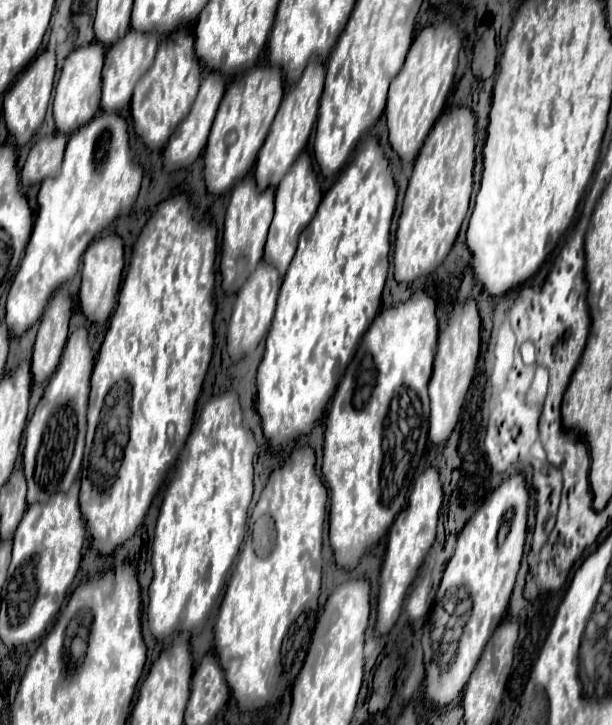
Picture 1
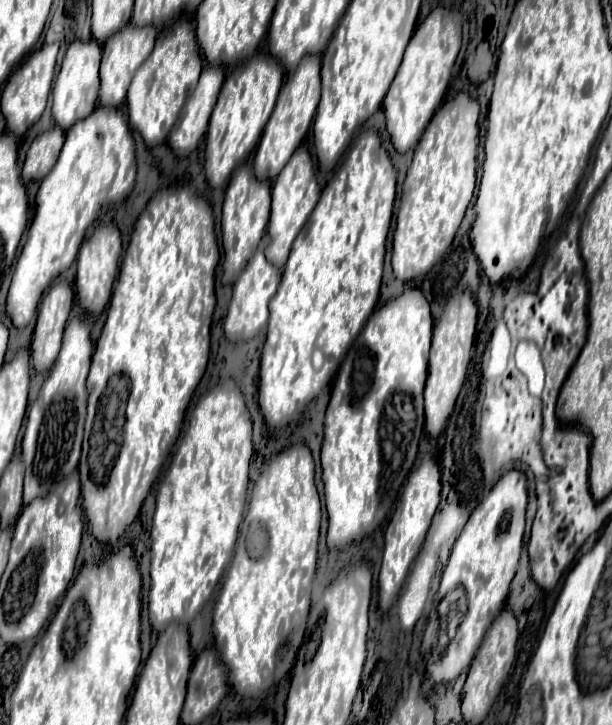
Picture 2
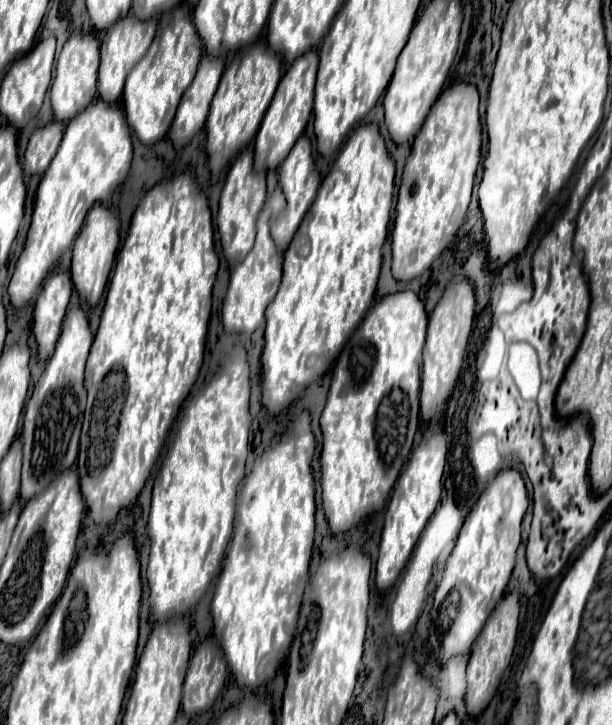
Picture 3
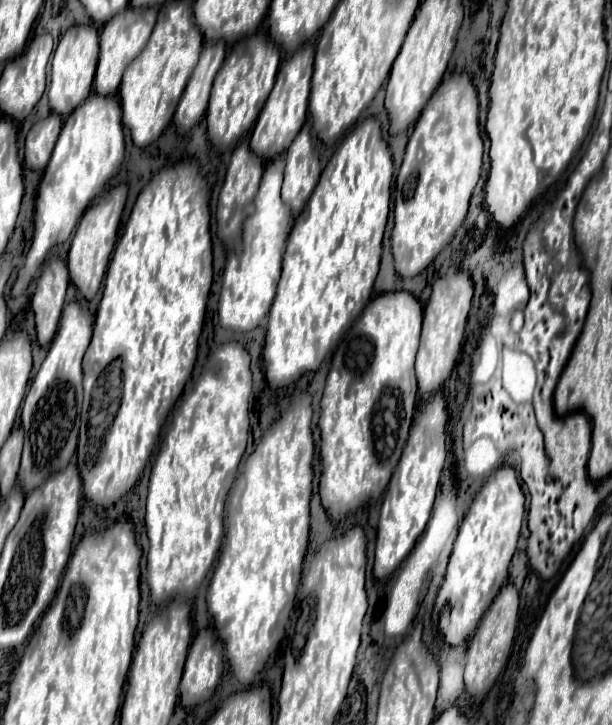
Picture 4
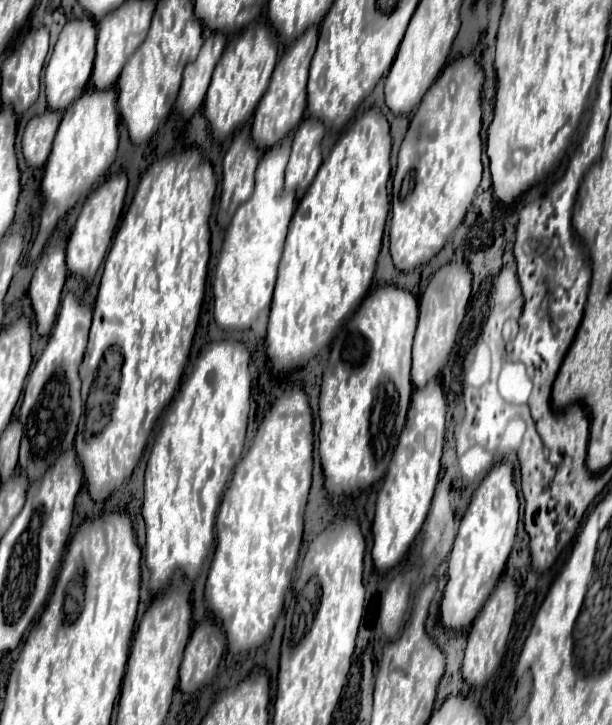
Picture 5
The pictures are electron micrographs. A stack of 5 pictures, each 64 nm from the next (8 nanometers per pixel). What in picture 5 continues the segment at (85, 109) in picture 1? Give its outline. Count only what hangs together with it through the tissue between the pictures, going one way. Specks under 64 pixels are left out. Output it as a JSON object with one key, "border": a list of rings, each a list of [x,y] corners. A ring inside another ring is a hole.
{"border":[[[72,18],[64,24],[54,52],[50,56],[48,68],[46,68],[46,96],[48,96],[48,106],[52,110],[64,110],[80,92],[84,92],[90,74],[92,74],[92,62],[94,62],[94,46],[96,46],[96,24],[92,18]]]}

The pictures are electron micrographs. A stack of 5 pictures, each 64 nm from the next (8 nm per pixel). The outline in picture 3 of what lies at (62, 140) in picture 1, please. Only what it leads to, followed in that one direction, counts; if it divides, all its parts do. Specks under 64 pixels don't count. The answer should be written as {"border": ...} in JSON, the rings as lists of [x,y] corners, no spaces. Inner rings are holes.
{"border":[[[52,120],[30,136],[30,142],[24,154],[24,174],[26,176],[46,172],[52,156],[56,154],[56,148],[60,146],[62,132],[64,132],[64,122]]]}

